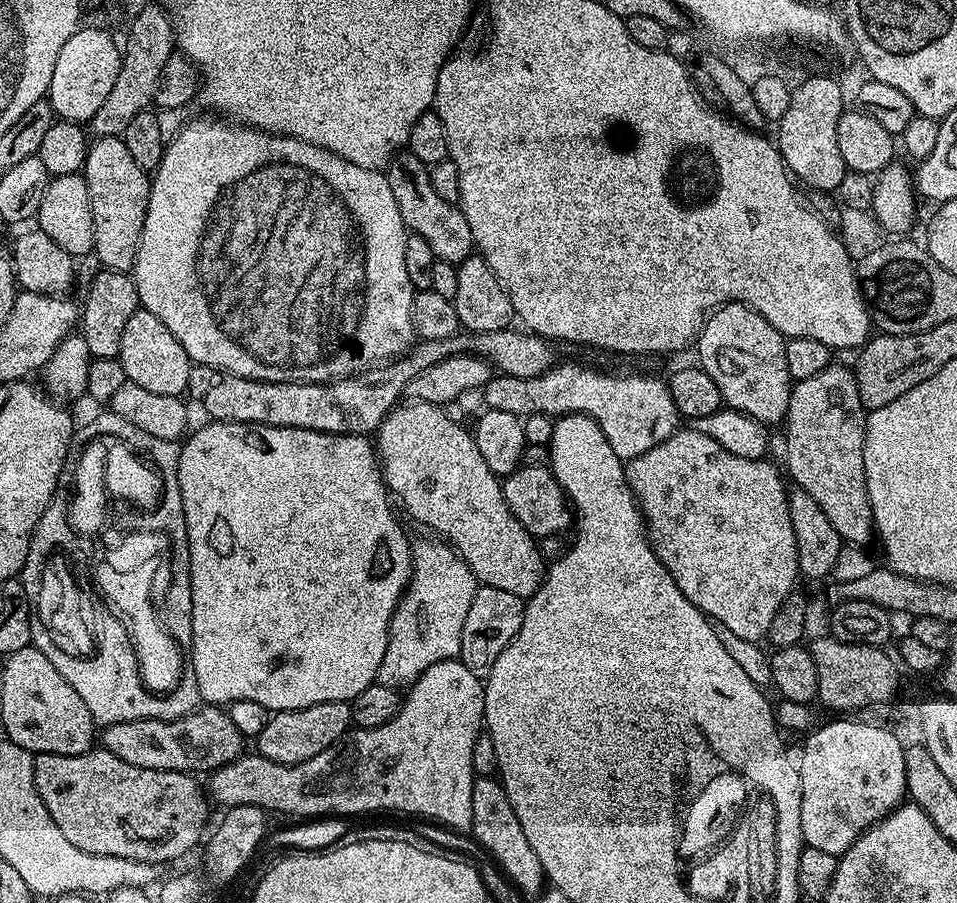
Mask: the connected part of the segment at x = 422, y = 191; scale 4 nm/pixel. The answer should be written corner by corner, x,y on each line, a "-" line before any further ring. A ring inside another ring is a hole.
404,150
389,160
386,175
390,190
394,190
394,202
398,202
398,214
402,214
405,229
425,240
430,250
434,250
437,260
458,266
467,256
473,255
470,222
466,222
453,201
440,197
438,190
434,190
429,165
421,162
414,153

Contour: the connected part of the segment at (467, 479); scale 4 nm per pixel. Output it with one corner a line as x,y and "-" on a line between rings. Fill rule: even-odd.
421,400
407,403
393,408
374,433
380,473
384,476
384,485
389,493
398,504
400,499
410,519
417,520
422,527
432,531
429,533
439,534
451,544
483,587
506,590
521,598
532,596
540,589
540,582
544,579
546,560
540,557
540,548
536,545
539,543
506,506
501,477
494,475
490,466
486,466
475,435
469,429
467,432
458,421
451,420
441,405
427,404

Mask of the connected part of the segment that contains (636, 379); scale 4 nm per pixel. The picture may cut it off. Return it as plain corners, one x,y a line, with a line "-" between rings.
578,362
559,364
534,378
514,378
504,373
493,375
482,389
484,406
521,418
534,413
588,416
606,434
614,454
625,462
638,454
646,454
646,450
658,446
658,442
664,442
681,427
680,411
663,379
639,376
636,372
603,372

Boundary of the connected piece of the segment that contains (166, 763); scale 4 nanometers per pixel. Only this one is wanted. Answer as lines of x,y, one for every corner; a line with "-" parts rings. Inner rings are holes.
201,706
189,716
177,720
131,720
109,724
103,729
102,740
103,736
103,751
114,754
114,758
122,758
122,762
130,762
130,766
189,774
211,774
217,768
234,762
245,751
246,744
246,737
240,733
238,726
234,726
234,722
230,722
227,711
220,706

